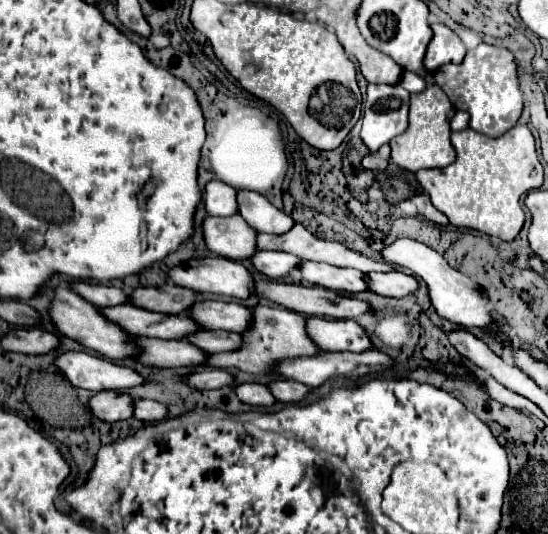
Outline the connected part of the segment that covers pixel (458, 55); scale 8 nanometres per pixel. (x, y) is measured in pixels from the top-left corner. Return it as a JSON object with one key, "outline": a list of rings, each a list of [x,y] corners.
{"outline":[[[434,23],[430,25],[434,31],[434,37],[428,45],[424,65],[428,71],[436,71],[444,63],[462,63],[466,55],[466,47],[460,41],[460,37],[446,25]]]}

